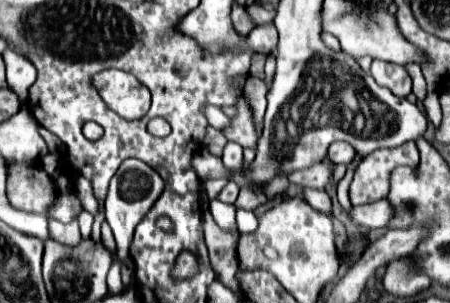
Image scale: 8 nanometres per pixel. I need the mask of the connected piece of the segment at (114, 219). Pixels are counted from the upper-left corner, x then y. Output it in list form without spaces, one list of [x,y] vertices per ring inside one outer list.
[[[134,158],[124,160],[120,164],[118,172],[112,176],[112,182],[110,182],[110,188],[108,188],[108,196],[106,196],[106,220],[108,220],[108,224],[110,224],[112,232],[114,232],[114,238],[116,238],[118,262],[120,262],[121,266],[121,279],[125,286],[133,284],[135,279],[134,271],[124,263],[124,259],[128,256],[128,248],[130,248],[132,236],[134,236],[134,228],[146,216],[146,212],[154,206],[156,198],[162,192],[164,192],[162,176],[152,166],[148,166],[142,160],[134,160]]]

